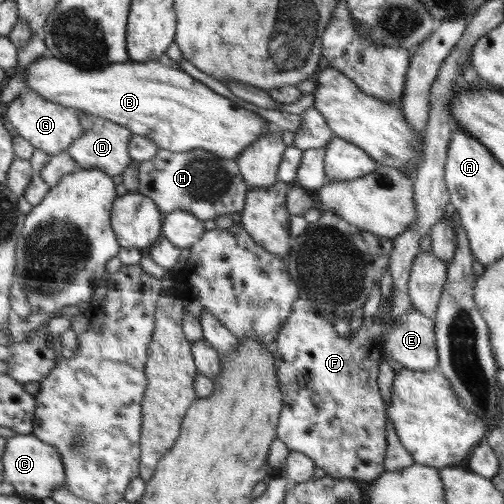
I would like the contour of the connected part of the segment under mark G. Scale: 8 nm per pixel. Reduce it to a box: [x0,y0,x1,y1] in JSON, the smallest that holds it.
[3,88,82,156]

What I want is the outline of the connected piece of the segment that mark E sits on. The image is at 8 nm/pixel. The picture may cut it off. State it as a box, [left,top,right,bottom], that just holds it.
[383,305,438,371]

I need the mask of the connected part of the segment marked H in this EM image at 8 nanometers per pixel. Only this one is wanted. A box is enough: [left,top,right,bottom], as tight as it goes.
[137,148,250,214]

